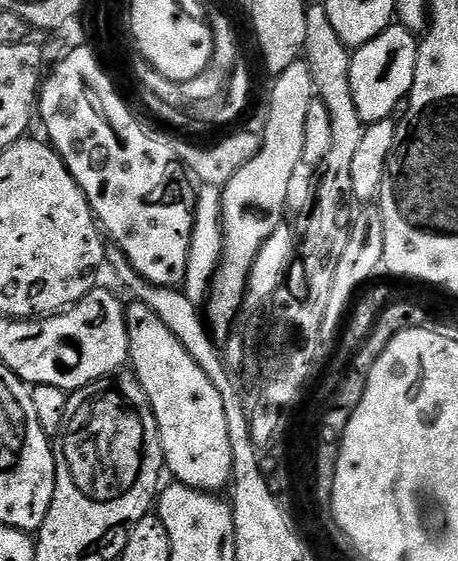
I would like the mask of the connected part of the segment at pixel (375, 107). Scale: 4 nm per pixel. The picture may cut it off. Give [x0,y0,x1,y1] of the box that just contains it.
[350,24,419,123]

